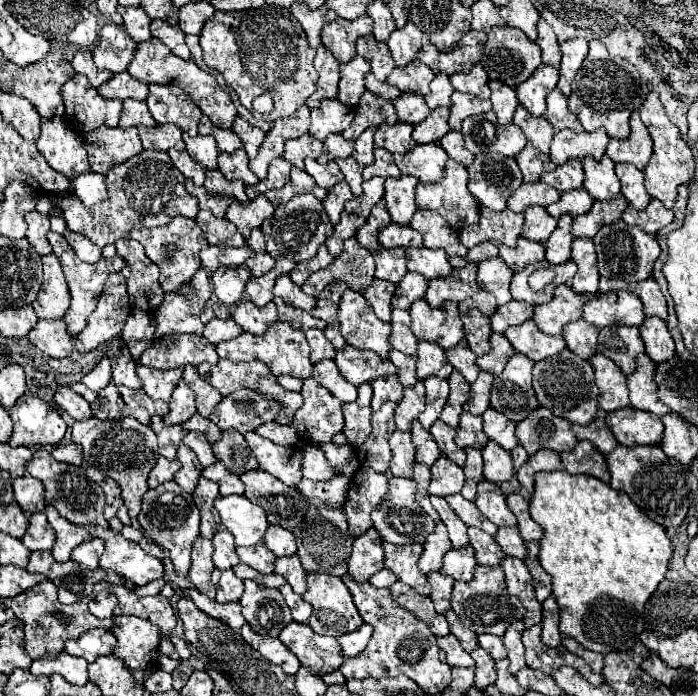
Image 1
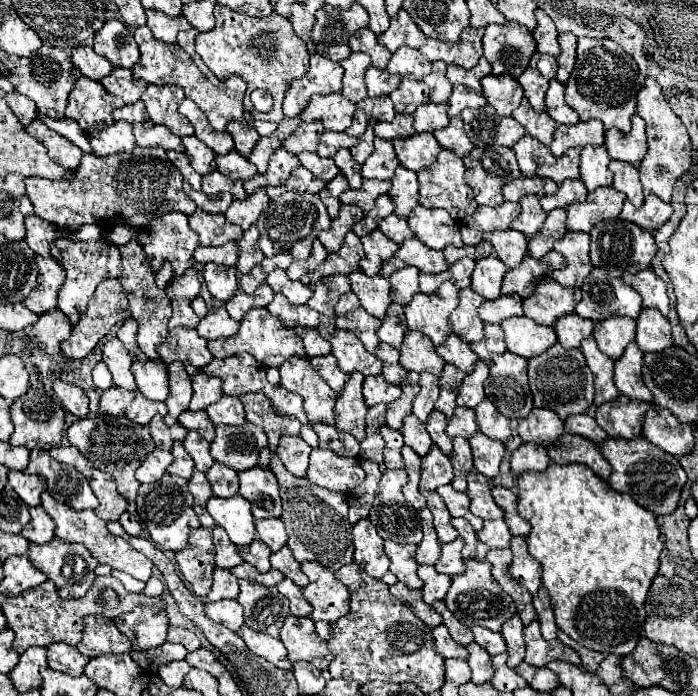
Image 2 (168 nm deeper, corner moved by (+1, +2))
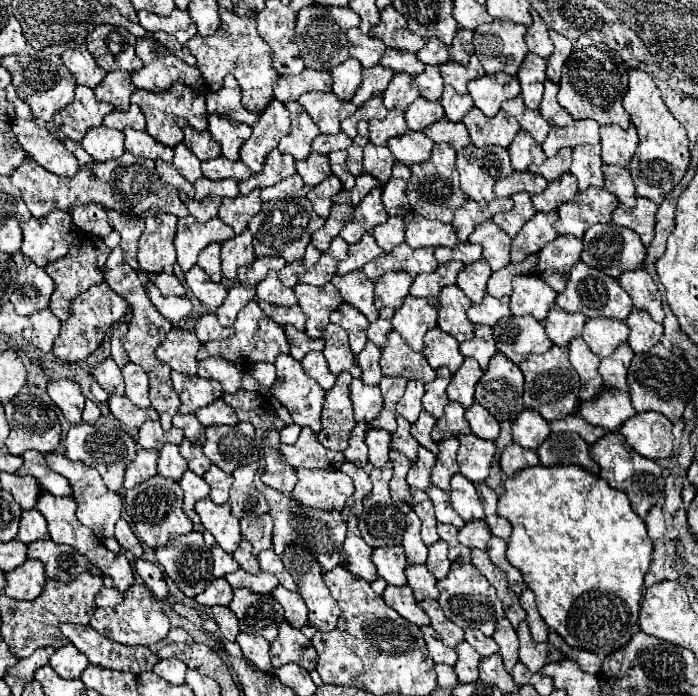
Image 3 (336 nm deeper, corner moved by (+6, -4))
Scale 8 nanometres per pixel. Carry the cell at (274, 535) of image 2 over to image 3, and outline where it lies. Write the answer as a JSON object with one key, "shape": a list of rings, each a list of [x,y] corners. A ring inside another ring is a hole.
{"shape":[[[270,514],[258,518],[242,518],[242,536],[254,546],[254,554],[258,556],[262,550],[272,548],[272,518]]]}

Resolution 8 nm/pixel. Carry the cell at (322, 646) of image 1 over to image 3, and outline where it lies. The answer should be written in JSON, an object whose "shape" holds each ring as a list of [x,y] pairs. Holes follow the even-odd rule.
{"shape":[[[286,620],[278,628],[278,638],[272,642],[270,656],[276,668],[288,662],[294,662],[306,670],[316,668],[316,650],[312,646],[312,640],[290,626]]]}

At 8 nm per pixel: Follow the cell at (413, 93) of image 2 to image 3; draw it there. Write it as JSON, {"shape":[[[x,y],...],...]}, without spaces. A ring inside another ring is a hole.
{"shape":[[[396,74],[388,86],[388,90],[382,94],[384,98],[384,106],[388,110],[400,108],[406,110],[416,98],[420,98],[420,90],[416,88],[416,82],[412,76],[408,74]]]}

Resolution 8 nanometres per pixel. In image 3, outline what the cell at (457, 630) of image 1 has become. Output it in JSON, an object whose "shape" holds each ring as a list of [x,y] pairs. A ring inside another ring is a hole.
{"shape":[[[424,600],[420,604],[420,608],[430,616],[430,626],[442,636],[444,646],[456,648],[460,642],[464,642],[464,630],[458,628],[456,624],[452,624],[444,616],[444,612],[442,612],[442,608],[440,608],[440,604],[436,600]]]}

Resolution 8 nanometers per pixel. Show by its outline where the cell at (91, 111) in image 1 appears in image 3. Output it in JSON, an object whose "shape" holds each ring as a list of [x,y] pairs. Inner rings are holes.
{"shape":[[[76,86],[76,98],[54,116],[54,124],[64,136],[74,142],[80,142],[84,134],[90,128],[100,126],[102,118],[112,110],[112,104],[96,100],[92,88]]]}

